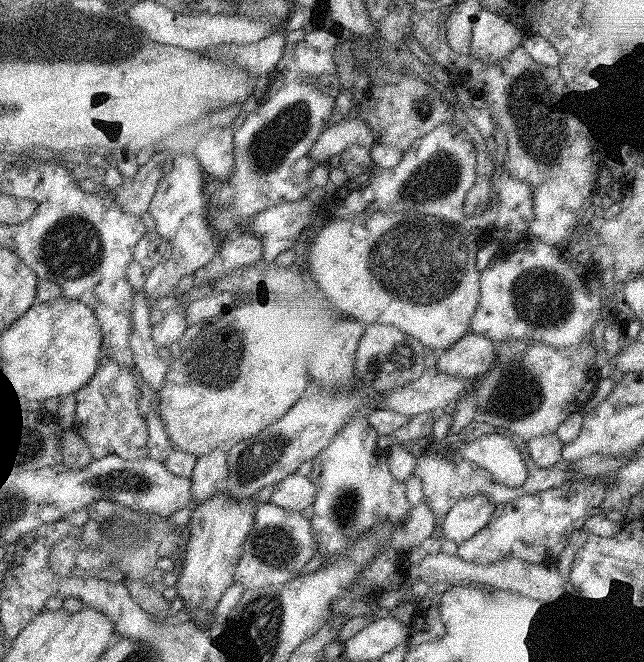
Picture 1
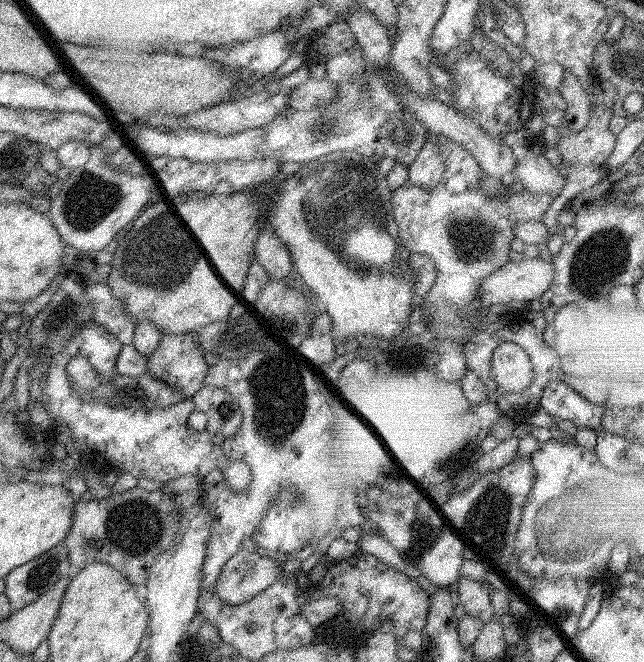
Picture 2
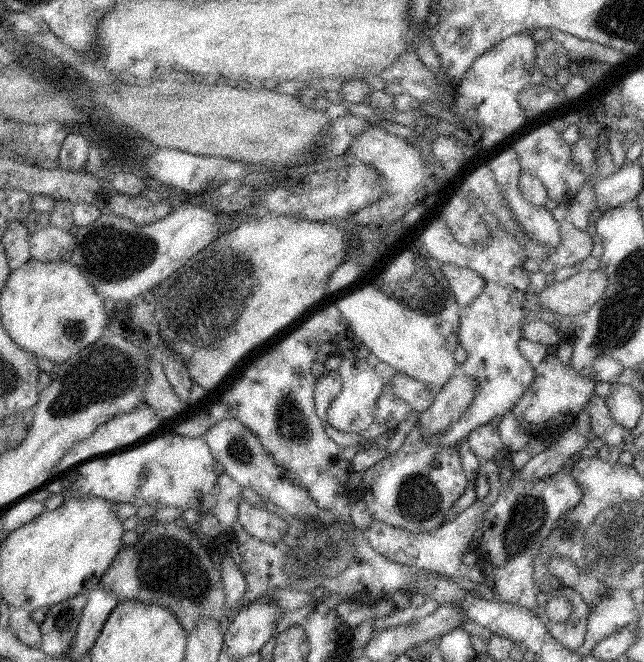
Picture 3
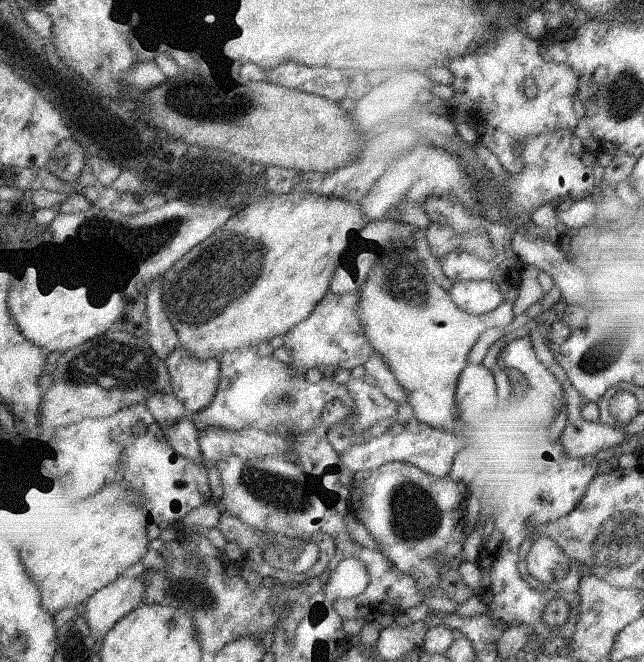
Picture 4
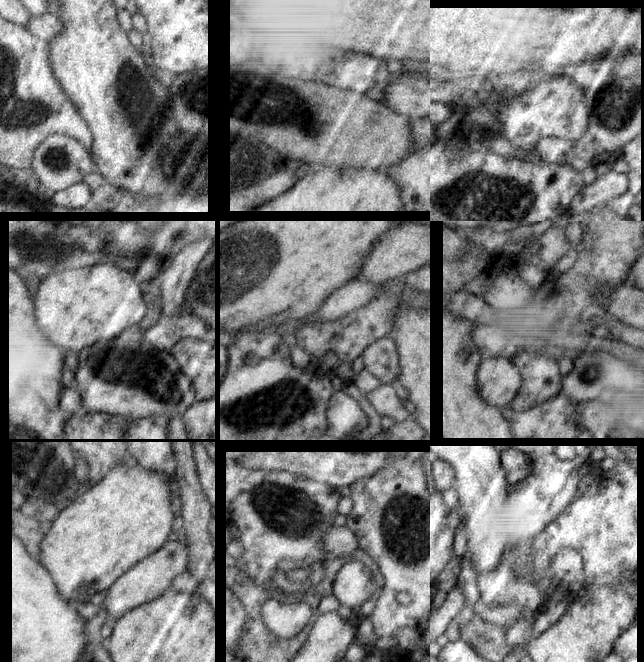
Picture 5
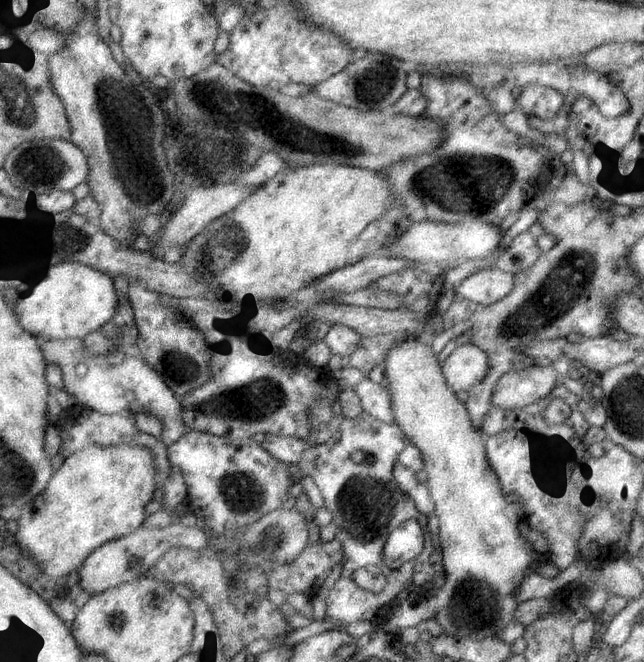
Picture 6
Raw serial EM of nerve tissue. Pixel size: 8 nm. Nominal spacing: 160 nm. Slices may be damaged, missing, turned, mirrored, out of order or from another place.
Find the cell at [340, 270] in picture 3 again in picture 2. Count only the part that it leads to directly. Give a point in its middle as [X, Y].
[276, 261]

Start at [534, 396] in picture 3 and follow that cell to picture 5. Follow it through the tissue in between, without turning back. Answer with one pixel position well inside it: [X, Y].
[540, 379]

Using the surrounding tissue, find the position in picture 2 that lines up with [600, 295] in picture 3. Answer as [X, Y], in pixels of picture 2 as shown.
[564, 276]

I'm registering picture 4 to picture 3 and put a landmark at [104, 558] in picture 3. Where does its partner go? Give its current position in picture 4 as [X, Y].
[112, 569]

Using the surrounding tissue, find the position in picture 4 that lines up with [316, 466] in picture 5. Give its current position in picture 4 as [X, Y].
[305, 456]

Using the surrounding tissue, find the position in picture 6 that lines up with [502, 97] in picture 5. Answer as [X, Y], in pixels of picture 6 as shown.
[479, 79]

